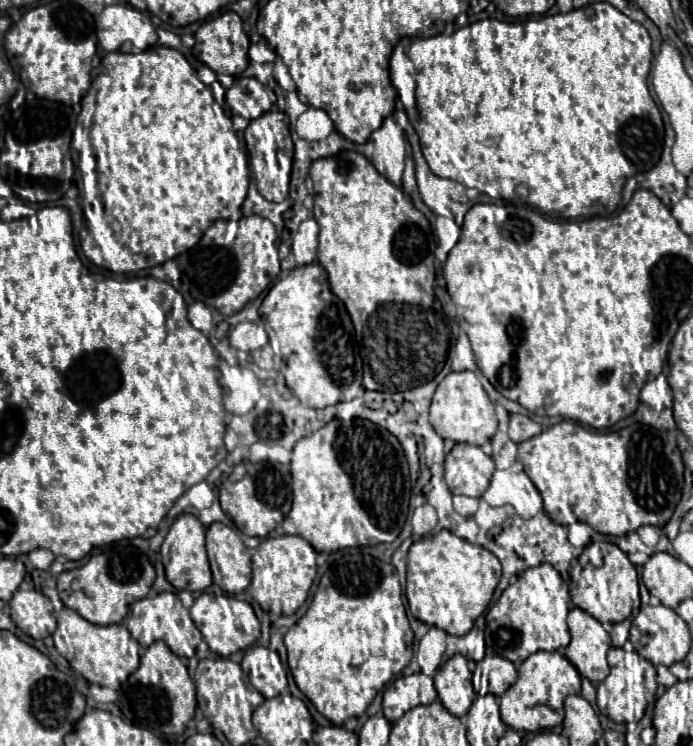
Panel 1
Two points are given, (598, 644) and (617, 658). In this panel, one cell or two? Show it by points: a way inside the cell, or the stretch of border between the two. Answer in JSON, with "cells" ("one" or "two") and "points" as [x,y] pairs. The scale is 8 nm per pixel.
{"cells":"two","points":[[596,687],[609,675],[610,667],[606,657],[610,647],[612,647]]}

